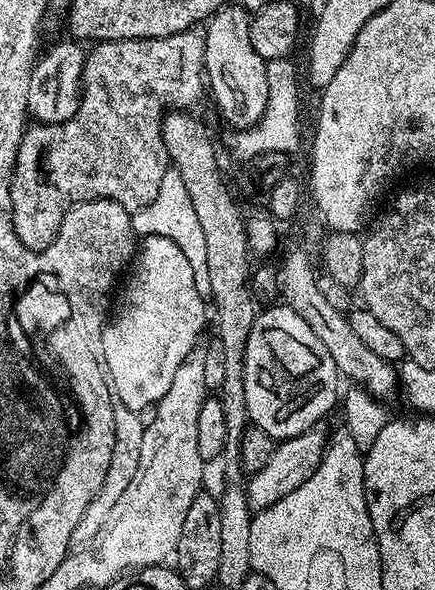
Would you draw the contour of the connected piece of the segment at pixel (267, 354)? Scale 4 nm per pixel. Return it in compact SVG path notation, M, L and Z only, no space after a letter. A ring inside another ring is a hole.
M267 305L262 308L256 314L253 321L253 329L249 329L249 341L245 345L245 357L243 358L243 364L245 365L245 405L247 406L247 418L254 426L265 429L265 433L269 433L277 441L285 439L291 439L293 436L299 436L305 431L309 431L314 426L318 426L323 420L321 420L339 401L339 392L337 389L339 383L341 384L341 376L336 369L336 365L333 362L333 357L329 352L325 350L325 345L318 340L318 336L315 336L313 329L309 329L309 325L305 325L305 321L301 321L301 317L297 317L297 313L293 313L293 309L289 309L285 305Z

